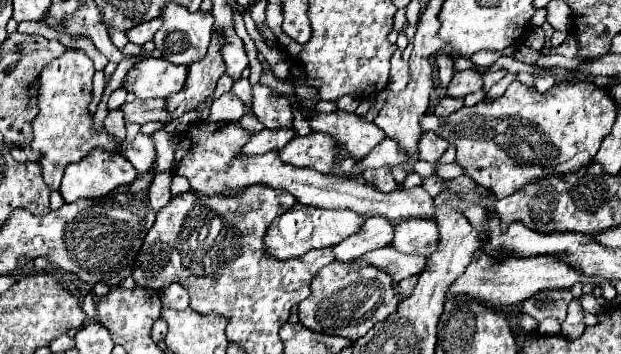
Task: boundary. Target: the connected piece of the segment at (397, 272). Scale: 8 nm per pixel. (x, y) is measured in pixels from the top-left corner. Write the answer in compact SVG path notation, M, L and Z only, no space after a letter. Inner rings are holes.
M386 246L384 250L372 250L372 254L364 254L356 260L348 262L350 266L376 266L392 276L394 282L400 282L408 276L420 274L424 270L426 258L420 254L400 254L394 248Z

